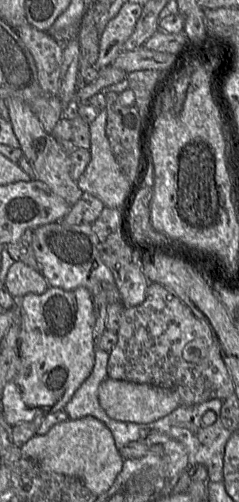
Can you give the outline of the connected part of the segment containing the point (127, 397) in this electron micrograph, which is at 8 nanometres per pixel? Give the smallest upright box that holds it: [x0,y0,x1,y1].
[98,378,181,424]

